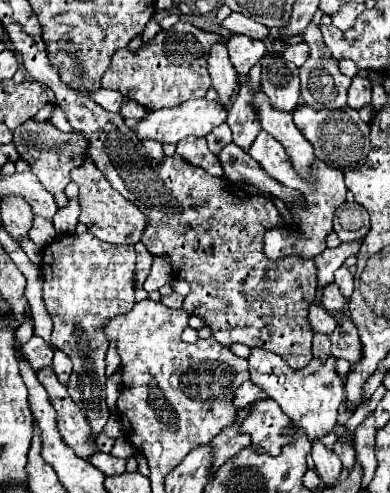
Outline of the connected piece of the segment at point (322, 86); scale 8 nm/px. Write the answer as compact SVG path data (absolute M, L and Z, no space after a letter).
M309 24L301 36L303 36L303 42L307 42L311 46L311 56L299 68L303 102L307 102L307 106L311 106L313 110L325 110L325 108L327 110L339 110L339 108L347 106L347 86L351 86L351 78L347 78L339 72L337 60L331 58L329 50L325 48L319 28L315 24Z

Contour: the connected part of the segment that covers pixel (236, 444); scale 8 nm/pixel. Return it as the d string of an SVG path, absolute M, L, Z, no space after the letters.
M254 403L247 405L241 410L237 410L235 422L231 426L227 426L227 430L221 430L221 434L217 434L213 438L213 448L215 448L215 460L213 460L213 468L211 472L215 472L223 462L227 462L231 456L235 456L243 446L249 446L249 438L247 434L239 434L239 414L241 418L245 418L245 414L249 414Z

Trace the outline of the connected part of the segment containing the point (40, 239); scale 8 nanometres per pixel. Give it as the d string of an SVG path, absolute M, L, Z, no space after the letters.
M35 216L33 218L33 228L31 228L31 240L39 246L39 248L43 248L45 244L49 244L51 242L51 238L53 238L53 222L51 220L45 220L45 218L39 218L39 216Z

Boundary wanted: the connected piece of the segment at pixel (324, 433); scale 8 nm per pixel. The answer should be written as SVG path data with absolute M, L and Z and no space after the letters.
M251 348L251 354L247 360L249 360L251 382L257 384L263 392L267 392L267 396L273 398L281 406L281 410L297 426L301 426L305 430L309 440L319 438L327 446L335 444L337 436L333 432L333 426L337 422L337 408L345 400L345 384L335 368L337 360L333 356L329 356L325 360L311 358L311 362L301 370L293 370L291 366L287 366L283 362L283 358L279 358L277 354L271 354L269 350L263 350L263 348Z

